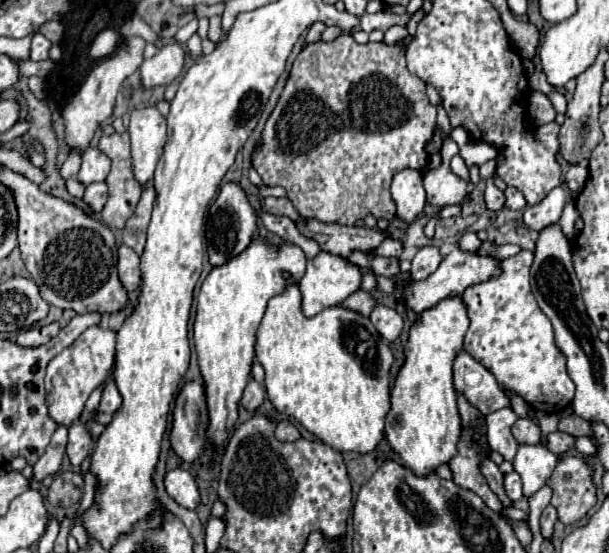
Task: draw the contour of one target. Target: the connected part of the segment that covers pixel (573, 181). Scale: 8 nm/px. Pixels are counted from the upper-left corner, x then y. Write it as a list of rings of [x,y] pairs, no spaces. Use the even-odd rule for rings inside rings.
[[[585,165],[569,167],[569,171],[565,173],[565,187],[569,191],[569,199],[575,199],[579,195],[579,191],[585,185],[585,179],[587,179],[587,167]]]

